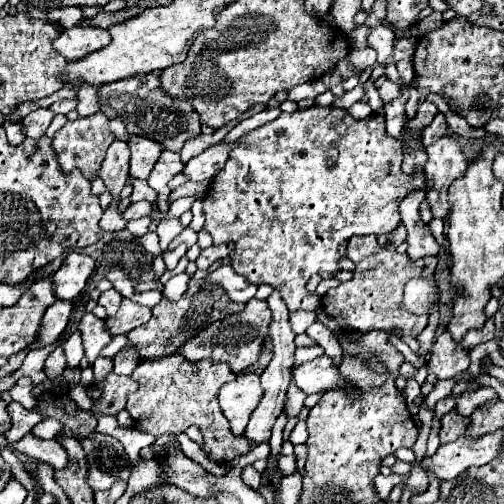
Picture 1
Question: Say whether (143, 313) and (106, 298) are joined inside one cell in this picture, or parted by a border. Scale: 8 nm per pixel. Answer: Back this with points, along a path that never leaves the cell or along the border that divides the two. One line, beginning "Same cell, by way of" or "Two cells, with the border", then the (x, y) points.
Two cells, with the border (107, 317), (114, 317), (119, 312), (119, 309), (121, 308), (121, 303), (123, 303), (124, 299)

